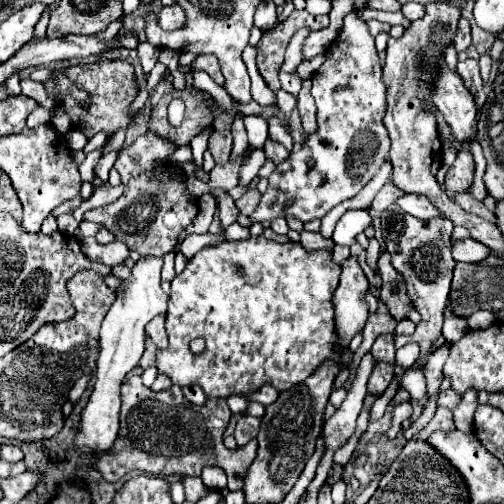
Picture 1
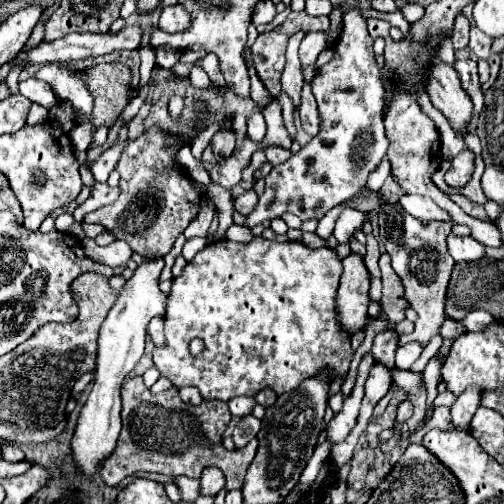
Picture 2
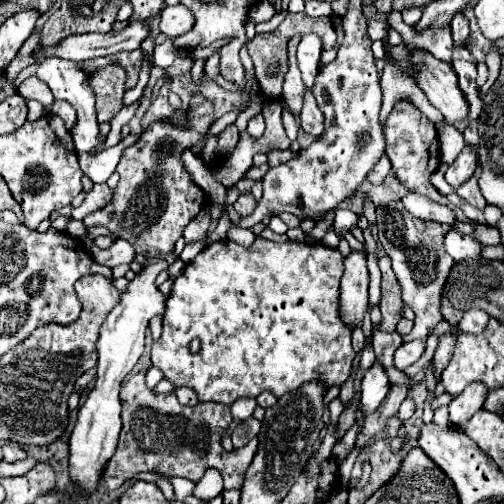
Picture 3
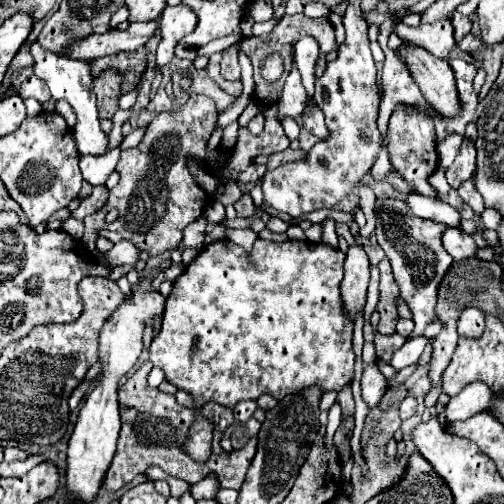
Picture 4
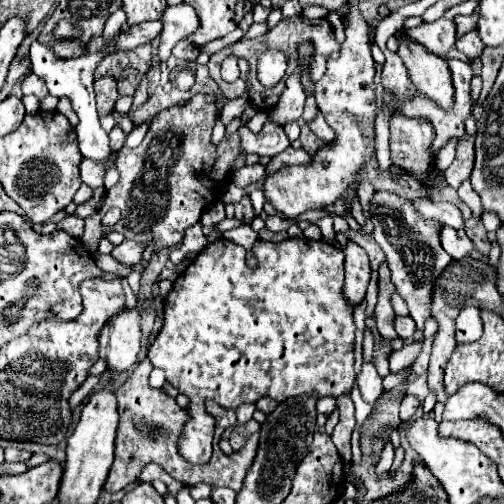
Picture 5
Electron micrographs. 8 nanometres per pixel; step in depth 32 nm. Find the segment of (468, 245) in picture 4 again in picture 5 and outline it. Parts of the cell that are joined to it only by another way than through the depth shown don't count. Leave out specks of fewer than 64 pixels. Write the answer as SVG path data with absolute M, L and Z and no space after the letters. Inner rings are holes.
M444 226L440 232L440 240L442 240L442 248L454 258L454 260L462 260L466 256L470 256L470 252L474 250L472 240L466 236L464 230L452 230L450 226Z

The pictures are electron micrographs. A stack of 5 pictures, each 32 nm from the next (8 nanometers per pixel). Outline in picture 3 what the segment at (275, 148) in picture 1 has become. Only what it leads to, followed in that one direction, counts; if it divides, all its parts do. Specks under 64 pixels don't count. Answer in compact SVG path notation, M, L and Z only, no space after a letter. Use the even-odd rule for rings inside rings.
M270 150L270 152L268 152L268 164L270 164L270 168L284 164L284 162L288 162L290 158L294 158L292 150Z

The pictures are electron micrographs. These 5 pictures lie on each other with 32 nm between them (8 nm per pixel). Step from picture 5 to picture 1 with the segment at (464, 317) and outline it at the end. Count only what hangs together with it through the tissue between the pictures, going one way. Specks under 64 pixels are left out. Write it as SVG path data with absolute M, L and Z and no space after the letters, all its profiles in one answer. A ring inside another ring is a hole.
M480 310L480 312L474 312L474 314L468 316L468 326L470 326L470 330L478 330L478 328L484 330L484 328L490 328L492 322L496 322L496 316L492 316L492 312Z

